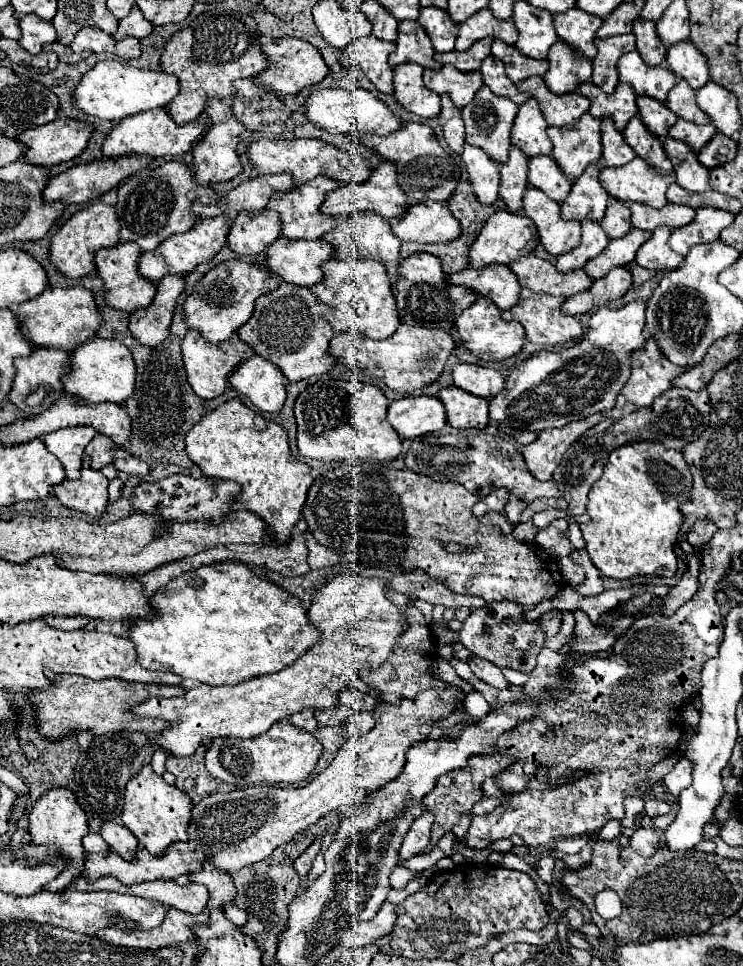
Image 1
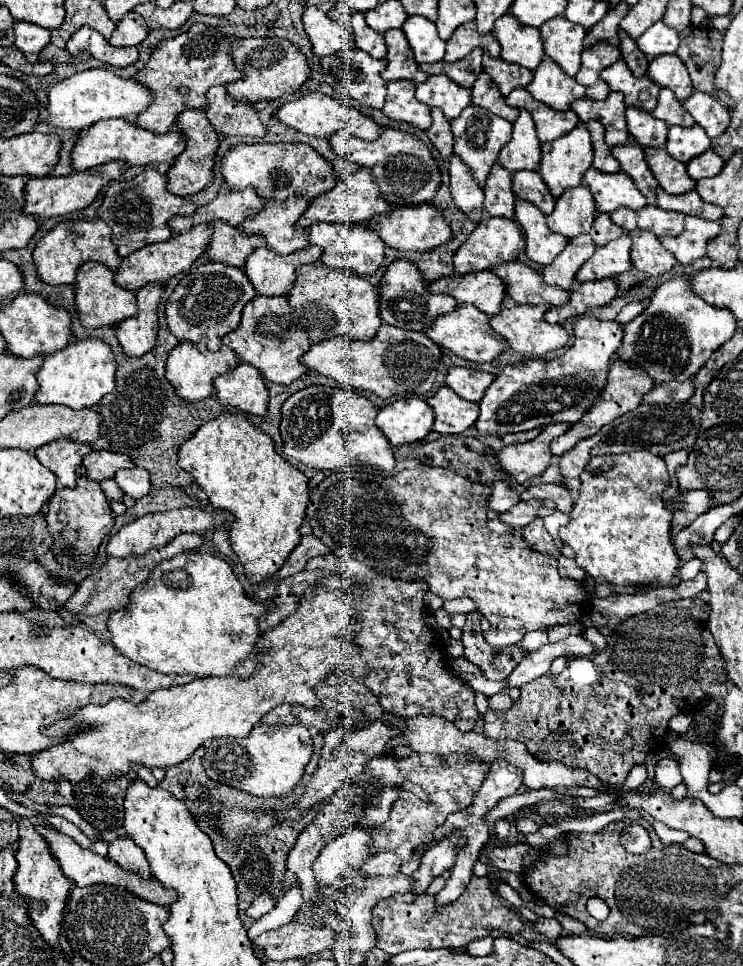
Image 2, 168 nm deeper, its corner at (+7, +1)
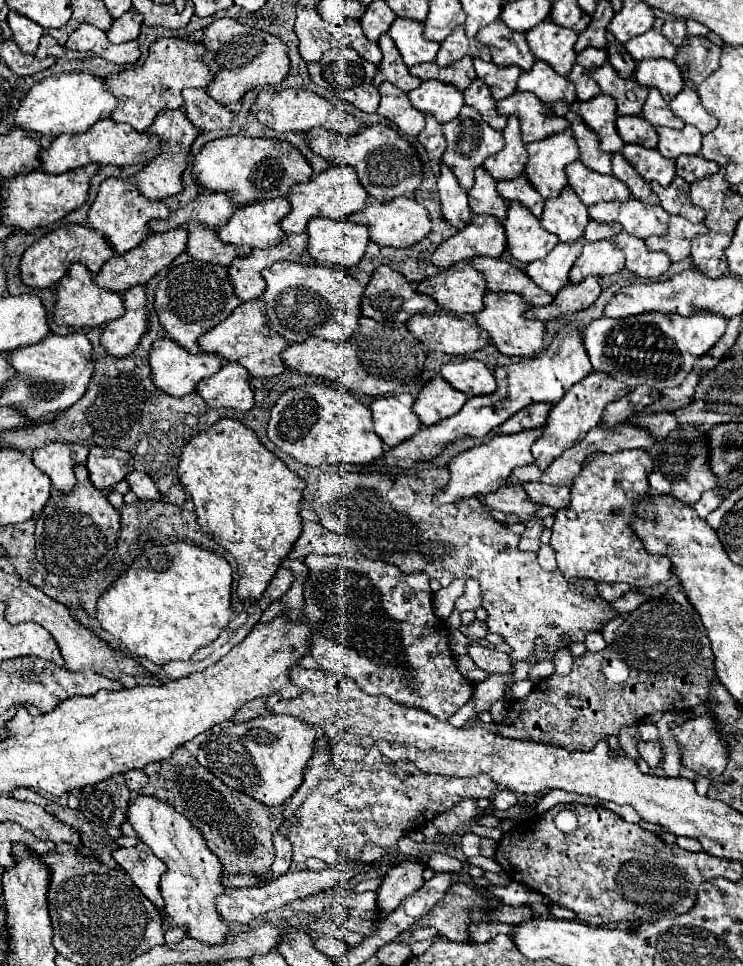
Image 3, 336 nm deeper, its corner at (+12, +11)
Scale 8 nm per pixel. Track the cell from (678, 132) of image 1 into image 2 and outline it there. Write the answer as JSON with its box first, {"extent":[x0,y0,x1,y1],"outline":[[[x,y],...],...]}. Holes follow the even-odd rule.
{"extent":[665,126,711,164],"outline":[[[671,126],[669,128],[665,150],[671,158],[679,160],[681,164],[687,164],[691,158],[703,154],[709,148],[711,148],[711,140],[699,126],[693,126],[693,128]]]}

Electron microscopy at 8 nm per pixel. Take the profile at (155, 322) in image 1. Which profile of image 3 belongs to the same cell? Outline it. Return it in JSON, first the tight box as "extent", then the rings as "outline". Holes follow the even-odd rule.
{"extent":[102,286,148,358],"outline":[[[132,286],[124,292],[124,316],[108,322],[102,332],[102,346],[108,354],[124,358],[138,348],[140,338],[148,332],[148,308],[144,286]]]}

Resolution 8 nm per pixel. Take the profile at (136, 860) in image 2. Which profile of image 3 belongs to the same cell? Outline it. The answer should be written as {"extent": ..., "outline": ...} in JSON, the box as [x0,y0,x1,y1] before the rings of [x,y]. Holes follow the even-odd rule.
{"extent":[114,844,166,910],"outline":[[[136,844],[134,848],[120,846],[114,850],[114,860],[130,874],[132,882],[140,888],[140,892],[158,908],[162,910],[162,896],[158,890],[160,876],[166,872],[166,866],[160,858],[146,844]]]}

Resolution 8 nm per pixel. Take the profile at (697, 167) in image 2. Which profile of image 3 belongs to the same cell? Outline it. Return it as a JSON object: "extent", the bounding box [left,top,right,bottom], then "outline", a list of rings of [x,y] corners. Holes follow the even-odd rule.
{"extent":[676,154,720,184],"outline":[[[686,154],[676,160],[676,174],[690,184],[718,170],[720,166],[714,160],[706,160],[702,154]]]}

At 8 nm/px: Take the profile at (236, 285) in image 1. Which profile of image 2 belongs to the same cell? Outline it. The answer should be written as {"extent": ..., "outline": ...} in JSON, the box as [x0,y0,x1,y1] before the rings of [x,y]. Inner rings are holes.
{"extent":[165,262,255,352],"outline":[[[207,262],[203,266],[197,266],[193,274],[183,276],[179,286],[169,296],[169,302],[165,306],[169,332],[179,342],[203,342],[209,350],[215,352],[221,348],[221,338],[237,328],[241,312],[253,296],[255,290],[243,270],[219,262]]]}

